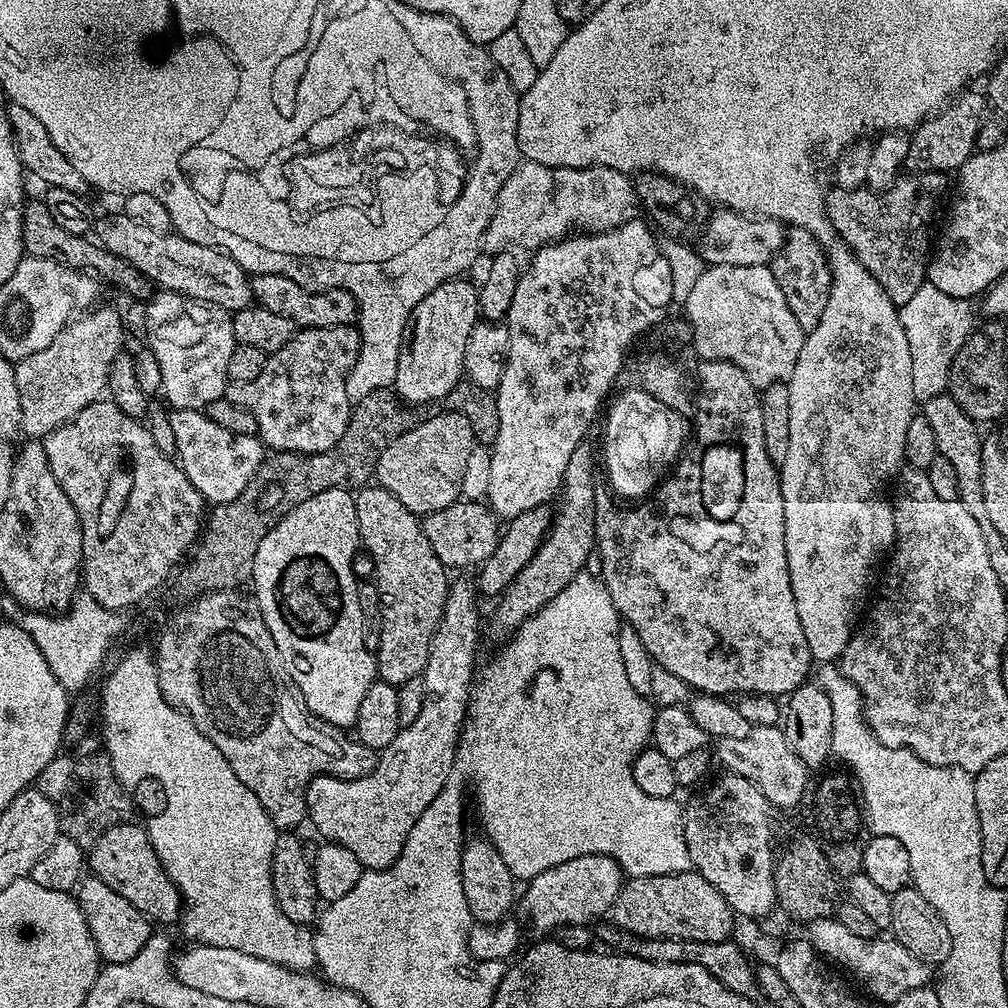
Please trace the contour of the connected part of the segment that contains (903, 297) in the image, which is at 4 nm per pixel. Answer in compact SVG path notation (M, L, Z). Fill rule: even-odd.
M918 172L901 174L889 188L880 191L859 186L853 192L833 187L828 193L828 216L834 230L897 306L910 302L910 298L914 298L914 293L926 282L930 253L934 248L934 236L928 233L928 227L936 216L936 203L944 192L944 180L943 172Z

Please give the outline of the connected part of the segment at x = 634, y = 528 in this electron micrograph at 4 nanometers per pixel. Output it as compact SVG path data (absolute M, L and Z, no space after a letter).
M700 360L696 368L696 392L694 388L694 417L696 416L696 437L691 437L690 443L683 449L682 455L675 461L674 467L670 474L665 475L659 481L658 487L643 502L637 503L637 508L628 508L623 512L620 508L615 508L610 501L601 499L596 509L596 546L595 551L600 552L600 569L599 575L604 581L604 588L610 594L610 598L614 602L617 612L620 613L621 621L627 627L633 628L638 634L638 638L642 638L642 646L646 646L646 650L652 655L653 661L661 669L665 668L672 676L677 676L684 684L690 684L696 688L699 693L710 696L731 697L731 692L735 694L747 694L750 692L761 692L767 696L783 697L785 694L799 688L801 684L809 679L810 673L814 668L814 661L810 654L810 646L806 646L806 634L802 634L802 618L798 618L798 606L794 606L794 590L790 586L790 566L786 558L786 522L784 521L784 507L782 506L782 490L780 489L780 473L777 465L770 462L770 458L766 454L766 441L762 439L762 406L760 405L760 392L750 382L750 378L746 378L746 374L742 370L738 370L738 366L734 366L725 360Z

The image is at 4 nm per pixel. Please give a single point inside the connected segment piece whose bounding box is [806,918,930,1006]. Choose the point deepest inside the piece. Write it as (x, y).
(887, 970)

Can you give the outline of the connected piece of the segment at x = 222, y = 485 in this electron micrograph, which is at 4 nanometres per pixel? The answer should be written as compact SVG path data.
M195 408L169 411L176 443L175 459L205 502L212 506L231 504L234 498L238 498L238 494L242 494L242 490L246 490L259 470L266 448L255 435L243 436L240 432L231 432L226 425L204 415L208 414Z

